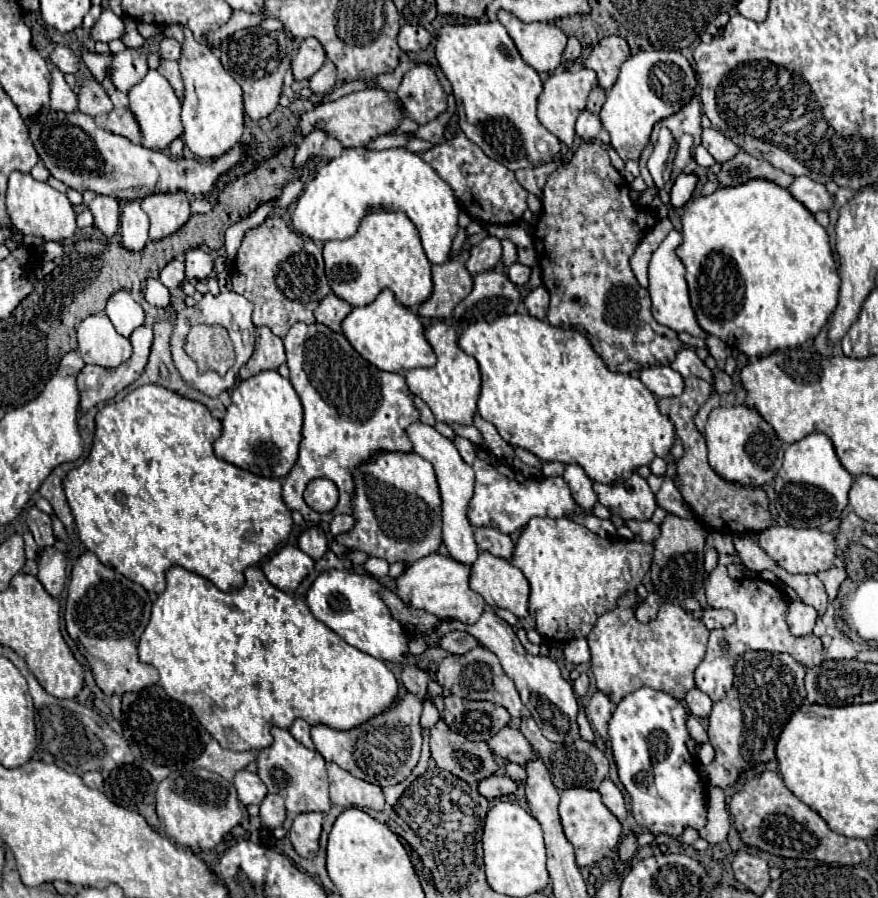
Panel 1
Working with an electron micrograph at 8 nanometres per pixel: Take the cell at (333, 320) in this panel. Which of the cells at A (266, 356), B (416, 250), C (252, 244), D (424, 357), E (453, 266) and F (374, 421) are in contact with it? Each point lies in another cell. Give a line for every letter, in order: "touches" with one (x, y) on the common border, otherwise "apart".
A: apart
B: touches (342, 298)
C: touches (318, 304)
D: touches (344, 318)
E: apart
F: touches (328, 326)

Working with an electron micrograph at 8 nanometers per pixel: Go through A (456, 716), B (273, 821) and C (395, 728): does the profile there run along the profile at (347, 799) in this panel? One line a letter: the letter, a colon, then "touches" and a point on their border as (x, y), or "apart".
A: apart
B: apart
C: touches (354, 774)

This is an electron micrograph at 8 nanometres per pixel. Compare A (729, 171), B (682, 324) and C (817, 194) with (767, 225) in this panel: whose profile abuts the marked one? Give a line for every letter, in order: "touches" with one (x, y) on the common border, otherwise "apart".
A: touches (755, 179)
B: touches (688, 286)
C: touches (799, 201)

